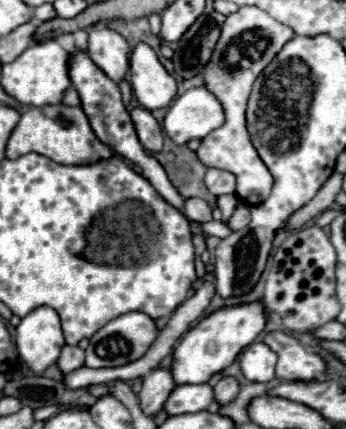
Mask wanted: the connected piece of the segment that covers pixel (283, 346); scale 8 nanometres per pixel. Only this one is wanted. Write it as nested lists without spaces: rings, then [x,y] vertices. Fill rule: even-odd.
[[[273,331],[265,343],[279,355],[275,377],[281,381],[319,381],[327,377],[327,363],[319,353],[309,353],[293,335]]]

